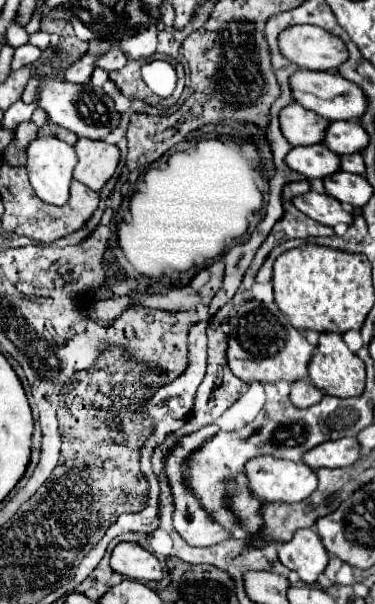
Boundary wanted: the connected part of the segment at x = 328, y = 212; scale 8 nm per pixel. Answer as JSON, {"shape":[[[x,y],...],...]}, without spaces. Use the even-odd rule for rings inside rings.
{"shape":[[[307,192],[301,196],[295,196],[293,206],[301,210],[305,216],[317,220],[319,224],[325,226],[337,226],[337,224],[351,224],[353,216],[343,210],[341,202],[331,198],[329,194],[319,194],[319,192]]]}

